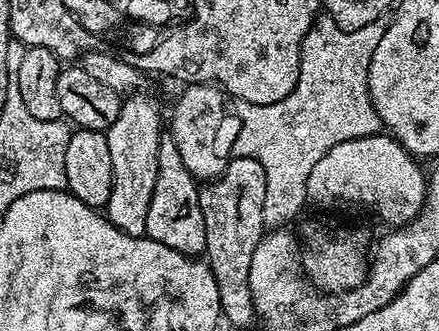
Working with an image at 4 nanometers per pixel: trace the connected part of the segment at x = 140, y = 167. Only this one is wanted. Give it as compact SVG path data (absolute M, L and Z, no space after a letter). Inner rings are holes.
M133 94L122 99L119 118L104 131L111 149L111 178L113 189L107 205L107 218L123 234L145 235L147 210L151 194L155 194L155 178L159 174L159 142L163 135L163 116L149 96Z

